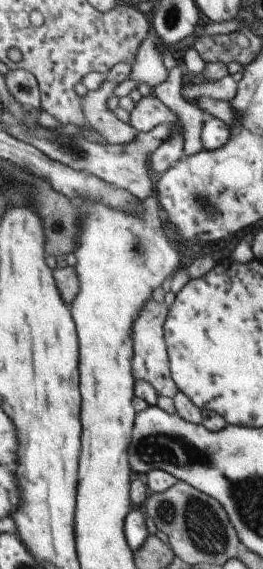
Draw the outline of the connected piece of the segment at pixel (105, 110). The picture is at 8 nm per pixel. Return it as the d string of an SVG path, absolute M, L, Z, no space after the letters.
M120 63L107 73L102 88L88 91L83 97L83 111L89 126L92 126L105 140L113 145L132 142L138 130L132 124L125 124L108 108L108 100L115 95L116 88L122 81L131 78L133 66Z

